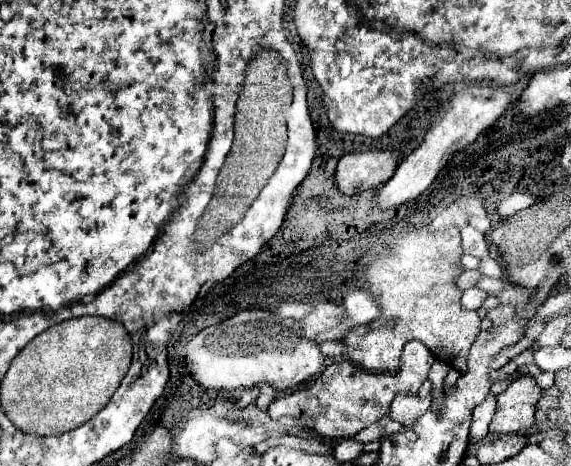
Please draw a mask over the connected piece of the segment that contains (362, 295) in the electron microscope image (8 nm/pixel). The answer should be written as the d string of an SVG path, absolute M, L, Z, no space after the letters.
M360 289L350 291L342 305L344 305L344 315L342 315L340 323L332 329L318 333L314 337L316 345L322 345L324 341L340 341L352 329L368 325L370 321L374 321L380 315L380 309L378 309L376 301L372 299L372 295L366 291L360 291Z

